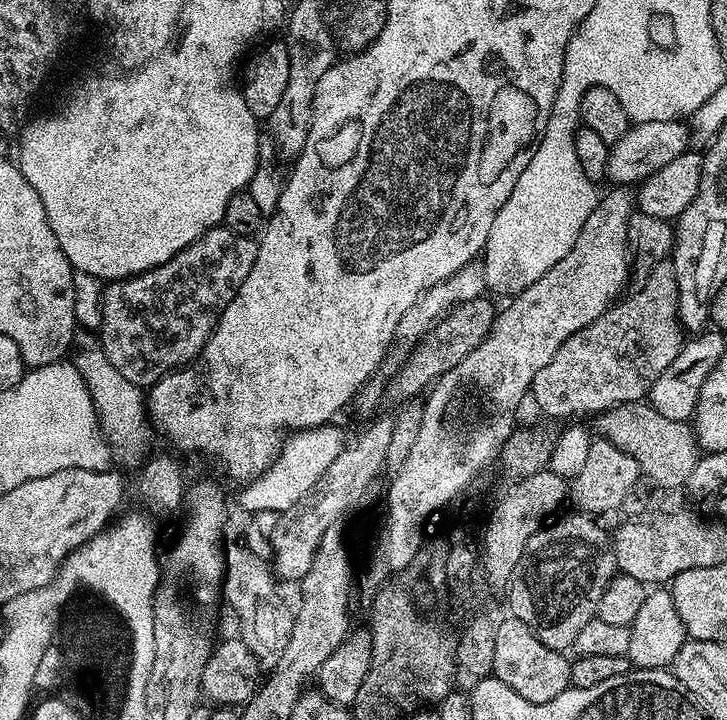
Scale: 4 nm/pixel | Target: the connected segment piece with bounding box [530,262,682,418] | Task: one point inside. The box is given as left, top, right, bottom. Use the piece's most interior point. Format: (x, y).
(615, 360)

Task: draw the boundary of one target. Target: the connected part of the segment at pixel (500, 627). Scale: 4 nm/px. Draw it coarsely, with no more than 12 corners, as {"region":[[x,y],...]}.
{"region":[[521,620],[496,625],[497,676],[526,702],[571,685],[569,657]]}

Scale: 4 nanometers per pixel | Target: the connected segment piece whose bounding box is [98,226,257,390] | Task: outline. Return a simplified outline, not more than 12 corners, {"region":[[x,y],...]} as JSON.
{"region":[[217,226],[100,294],[99,347],[147,390],[192,363],[254,266]]}

